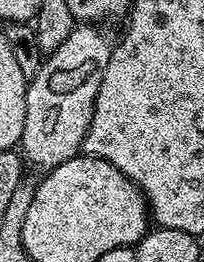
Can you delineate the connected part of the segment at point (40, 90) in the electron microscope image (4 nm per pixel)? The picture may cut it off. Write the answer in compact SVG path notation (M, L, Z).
M78 25L72 33L68 33L68 41L64 41L64 45L60 45L54 51L49 52L43 58L40 65L40 71L36 73L36 77L30 79L26 85L26 112L24 113L24 133L22 134L22 142L20 144L20 154L27 164L30 163L38 170L38 173L50 171L53 167L64 165L64 161L74 159L82 151L82 142L88 133L88 125L92 125L92 113L94 112L94 102L96 101L96 93L100 93L100 81L104 81L104 69L108 69L108 61L110 60L110 52L112 50L112 39L102 32L103 28L98 25Z

